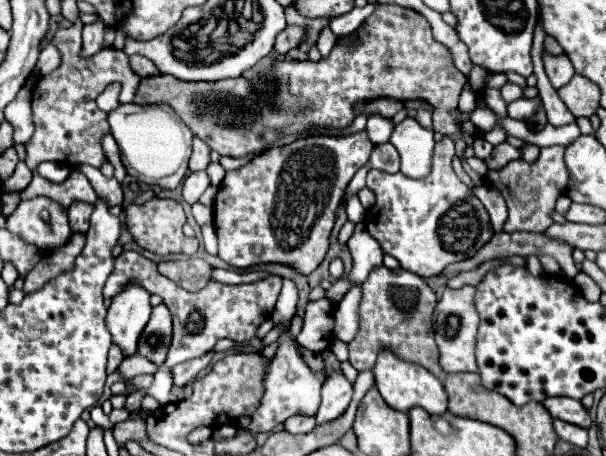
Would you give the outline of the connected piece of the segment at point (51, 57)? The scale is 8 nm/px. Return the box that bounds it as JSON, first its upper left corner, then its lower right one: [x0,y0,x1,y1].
[35,42,61,76]

